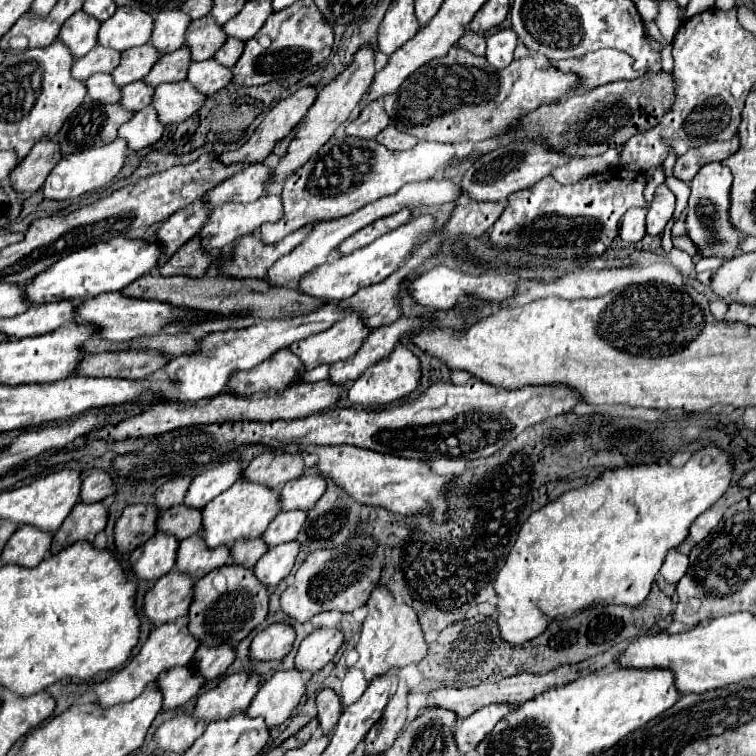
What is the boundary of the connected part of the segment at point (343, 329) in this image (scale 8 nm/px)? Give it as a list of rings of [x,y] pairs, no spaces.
[[[348,313],[348,317],[330,329],[306,337],[304,341],[294,341],[290,351],[296,353],[310,371],[322,363],[332,365],[336,361],[344,361],[344,357],[352,357],[352,353],[358,353],[360,345],[364,345],[364,339],[370,333],[372,329],[368,329],[368,325],[364,327],[364,321],[360,321],[356,313]]]

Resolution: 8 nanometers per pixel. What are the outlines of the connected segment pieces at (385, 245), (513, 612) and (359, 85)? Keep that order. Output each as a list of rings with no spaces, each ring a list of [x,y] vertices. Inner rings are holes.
[[[420,215],[412,221],[408,221],[406,225],[378,237],[374,243],[344,255],[342,259],[334,261],[334,263],[324,263],[316,269],[312,269],[302,281],[300,281],[300,291],[312,297],[320,297],[320,299],[328,299],[328,301],[342,301],[352,297],[360,287],[368,287],[372,283],[380,283],[382,279],[386,279],[390,273],[394,273],[406,257],[412,255],[416,243],[418,243],[418,235],[426,235],[432,233],[436,227],[436,217],[434,215]]]
[[[710,443],[692,453],[684,467],[642,463],[606,469],[594,481],[570,489],[556,501],[534,511],[522,525],[512,553],[494,581],[494,589],[500,595],[498,625],[502,639],[514,645],[524,643],[538,637],[550,621],[572,617],[576,611],[592,605],[640,605],[648,597],[666,553],[678,547],[688,537],[692,521],[726,493],[732,475],[732,455]]]
[[[364,43],[354,53],[352,63],[318,93],[318,99],[314,101],[314,105],[310,107],[310,111],[302,119],[300,129],[298,129],[296,137],[292,139],[286,157],[280,159],[280,163],[276,165],[276,171],[274,171],[274,181],[276,183],[280,183],[286,175],[290,175],[298,167],[302,167],[334,135],[336,127],[342,125],[344,121],[348,121],[348,117],[350,117],[352,109],[356,107],[356,103],[360,101],[360,97],[368,91],[368,87],[372,83],[372,77],[374,77],[374,49],[372,49],[370,43]]]

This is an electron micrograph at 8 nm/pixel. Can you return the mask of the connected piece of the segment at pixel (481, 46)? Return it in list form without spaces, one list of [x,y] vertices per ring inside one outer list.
[[[468,29],[468,33],[464,33],[464,37],[460,37],[460,41],[456,43],[462,49],[468,49],[474,55],[484,55],[486,51],[486,37],[482,33],[472,33]]]

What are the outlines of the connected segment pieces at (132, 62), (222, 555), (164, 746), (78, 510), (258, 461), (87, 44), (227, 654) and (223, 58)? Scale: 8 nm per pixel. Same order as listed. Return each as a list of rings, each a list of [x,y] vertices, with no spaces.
[[[146,43],[142,47],[126,49],[126,51],[122,51],[120,65],[112,71],[112,77],[118,83],[118,87],[140,81],[144,75],[148,75],[148,71],[158,61],[158,57],[160,57],[158,49],[154,49],[150,43]]]
[[[192,535],[184,541],[180,541],[180,547],[176,551],[176,563],[174,571],[192,577],[198,581],[200,577],[208,575],[210,571],[226,565],[230,561],[228,547],[220,549],[206,549],[198,535]]]
[[[178,715],[160,725],[160,729],[154,733],[154,741],[162,751],[184,753],[184,749],[188,749],[204,733],[204,729],[204,721],[196,721],[190,715]]]
[[[76,503],[62,527],[52,537],[50,553],[58,553],[66,549],[68,545],[74,545],[76,541],[94,541],[94,537],[106,527],[108,521],[108,509],[102,503]]]
[[[264,451],[256,459],[248,463],[242,471],[244,481],[252,481],[258,485],[266,485],[272,491],[286,485],[290,479],[300,477],[304,471],[304,461],[300,453],[280,453],[280,451]]]
[[[78,11],[68,21],[64,21],[58,33],[58,41],[68,45],[68,49],[72,49],[72,55],[80,59],[96,45],[98,27],[100,21],[88,17],[84,11]]]
[[[230,645],[222,647],[198,647],[194,653],[194,669],[204,679],[204,683],[220,677],[234,661],[234,651]]]
[[[228,37],[226,43],[224,43],[224,47],[220,47],[216,51],[214,59],[220,61],[220,65],[224,65],[224,67],[234,67],[236,61],[240,59],[240,55],[242,55],[242,49],[244,49],[244,41]]]

